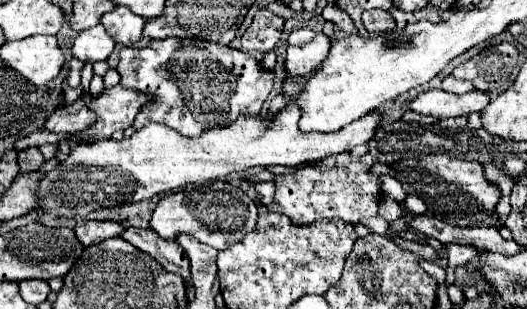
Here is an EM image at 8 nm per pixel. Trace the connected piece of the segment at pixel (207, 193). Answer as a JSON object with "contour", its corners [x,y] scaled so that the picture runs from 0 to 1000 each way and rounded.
{"contour":[[[402,583],[372,589],[364,602],[349,602],[349,615],[311,634],[285,706],[285,738],[311,777],[334,777],[342,757],[361,757],[410,809],[425,809],[455,783],[471,744],[482,744],[486,706],[490,667],[467,621],[444,608],[433,583]]]}

